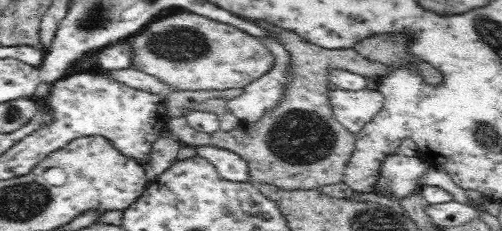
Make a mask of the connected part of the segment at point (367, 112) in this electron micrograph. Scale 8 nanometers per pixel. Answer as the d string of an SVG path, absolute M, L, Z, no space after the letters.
M330 82L329 102L337 122L357 135L381 111L383 97L379 90L343 90Z

